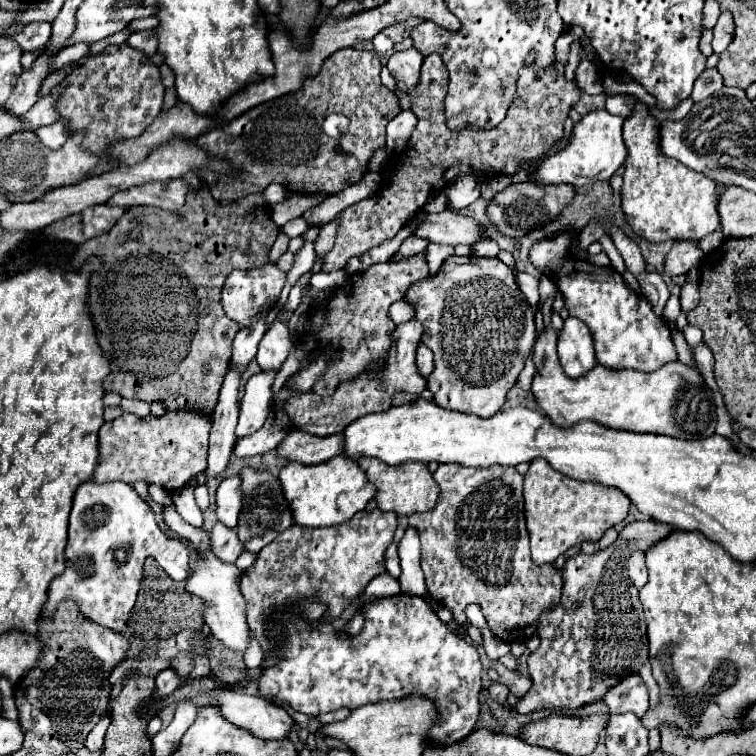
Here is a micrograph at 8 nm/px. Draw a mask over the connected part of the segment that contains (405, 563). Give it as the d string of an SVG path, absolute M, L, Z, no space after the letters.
M407 529L403 539L399 541L399 559L401 559L401 591L425 597L425 576L420 564L421 544L415 529Z

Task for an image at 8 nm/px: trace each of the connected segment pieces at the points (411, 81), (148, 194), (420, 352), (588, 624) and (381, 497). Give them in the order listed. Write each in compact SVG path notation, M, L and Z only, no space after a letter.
M415 49L399 51L389 57L389 73L397 79L397 85L401 91L415 91L419 87L419 75L421 75L423 55Z
M169 179L169 181L149 181L141 187L131 187L125 191L117 191L107 207L129 207L129 205L155 205L167 211L179 209L185 203L185 193L189 185L185 179Z
M419 343L419 347L417 347L417 359L415 359L415 363L417 363L419 373L423 377L429 377L429 373L433 371L433 353L423 343Z
M633 521L625 525L613 545L607 549L599 549L593 555L579 551L575 557L569 557L563 567L563 597L557 609L543 613L539 621L539 639L541 645L527 659L529 675L533 679L533 687L519 701L517 711L527 715L539 709L579 709L595 701L603 701L607 691L611 691L621 679L627 675L639 673L643 663L649 661L649 649L641 649L647 637L645 613L639 601L639 589L627 577L627 557L633 549L645 551L655 541L663 539L665 533L671 533L673 527L659 521Z
M361 457L361 461L357 463L365 471L369 481L377 487L373 499L381 511L393 511L397 515L409 517L413 513L425 513L433 509L439 495L439 487L427 465L401 465L401 469L393 469L389 465L381 465L381 461L365 461L365 457Z

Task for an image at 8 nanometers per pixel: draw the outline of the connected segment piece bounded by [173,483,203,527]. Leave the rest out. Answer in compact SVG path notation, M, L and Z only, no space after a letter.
M189 483L185 485L185 489L179 489L177 493L173 493L173 503L175 503L175 509L177 513L191 525L195 527L201 527L203 525L203 517L201 517L201 511L195 503L195 483Z

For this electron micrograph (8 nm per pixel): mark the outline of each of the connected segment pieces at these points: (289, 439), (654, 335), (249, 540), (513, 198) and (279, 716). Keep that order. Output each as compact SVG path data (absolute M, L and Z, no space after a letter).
M291 431L277 445L277 457L299 461L303 465L317 465L341 453L341 435L313 437L309 433Z
M557 233L555 237L539 239L539 241L533 243L533 247L529 251L529 261L541 273L545 273L545 269L551 269L551 279L557 285L557 289L561 291L569 315L581 319L591 329L597 363L601 363L605 367L613 367L613 369L655 371L655 369L663 367L665 363L675 361L677 359L677 351L675 351L675 345L671 341L671 331L661 321L661 317L655 315L651 303L641 293L637 295L613 267L597 267L597 265L593 265L589 261L573 257L571 251L569 251L571 249L571 241L573 241L571 233Z
M243 469L241 479L243 479L243 493L245 493L245 509L241 509L237 535L247 551L259 553L279 533L283 533L287 527L293 525L293 517L289 513L289 505L281 493L281 485L275 475L271 475L269 471Z
M513 183L509 187L505 187L503 191L499 191L489 207L487 207L487 217L489 221L497 227L497 231L505 237L523 237L533 229L543 227L545 223L553 221L563 207L573 199L575 195L575 187L571 185L547 185L547 187L539 187L533 183Z
M221 691L211 693L211 703L219 705L225 719L233 721L233 725L245 727L261 739L285 739L293 731L293 717L281 705L263 697Z

